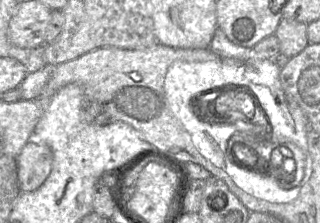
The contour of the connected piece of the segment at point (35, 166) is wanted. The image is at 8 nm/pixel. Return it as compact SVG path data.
M37 140L28 141L16 157L18 186L23 192L37 190L48 178L53 162L50 148Z

